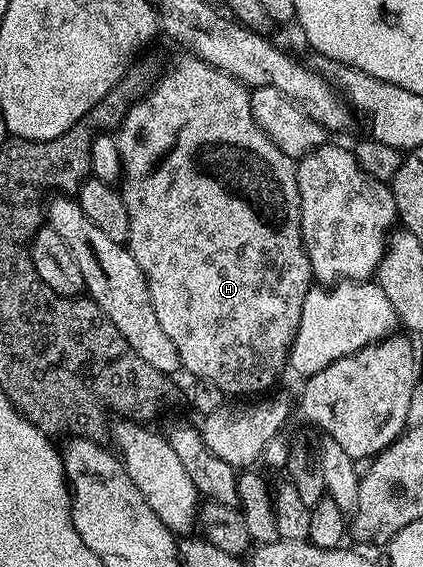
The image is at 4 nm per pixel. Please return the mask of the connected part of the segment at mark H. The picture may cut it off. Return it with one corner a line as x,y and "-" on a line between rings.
180,53
173,61
172,68
159,79
160,76
151,84
147,93
139,96
129,106
114,135
122,172
118,190
128,214
126,246
134,261
138,261
138,269
142,269
146,277
146,285
150,289
150,305
154,305
154,317
158,317
158,325
162,325
166,337
174,341
181,368
185,372
188,370
193,375
193,380
210,381
218,385
218,389
222,389
225,396
256,397
261,393
271,392
271,387
279,381
284,367
286,371
289,366
288,354
292,352
292,338
296,335
302,317
302,301
306,301
306,293
314,286
310,257
306,253
302,237
297,160
282,153
282,149
278,149
278,145
270,141
258,121
254,121
254,113
248,100
249,88
230,77
230,73
214,69
214,65
202,61
197,55

